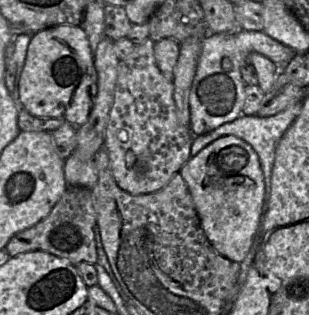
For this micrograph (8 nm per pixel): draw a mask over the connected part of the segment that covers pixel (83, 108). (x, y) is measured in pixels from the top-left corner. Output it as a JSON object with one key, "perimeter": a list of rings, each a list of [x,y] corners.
{"perimeter":[[[57,25],[31,35],[17,85],[21,105],[30,115],[61,119],[74,127],[83,125],[92,107],[95,82],[93,53],[81,25]]]}

